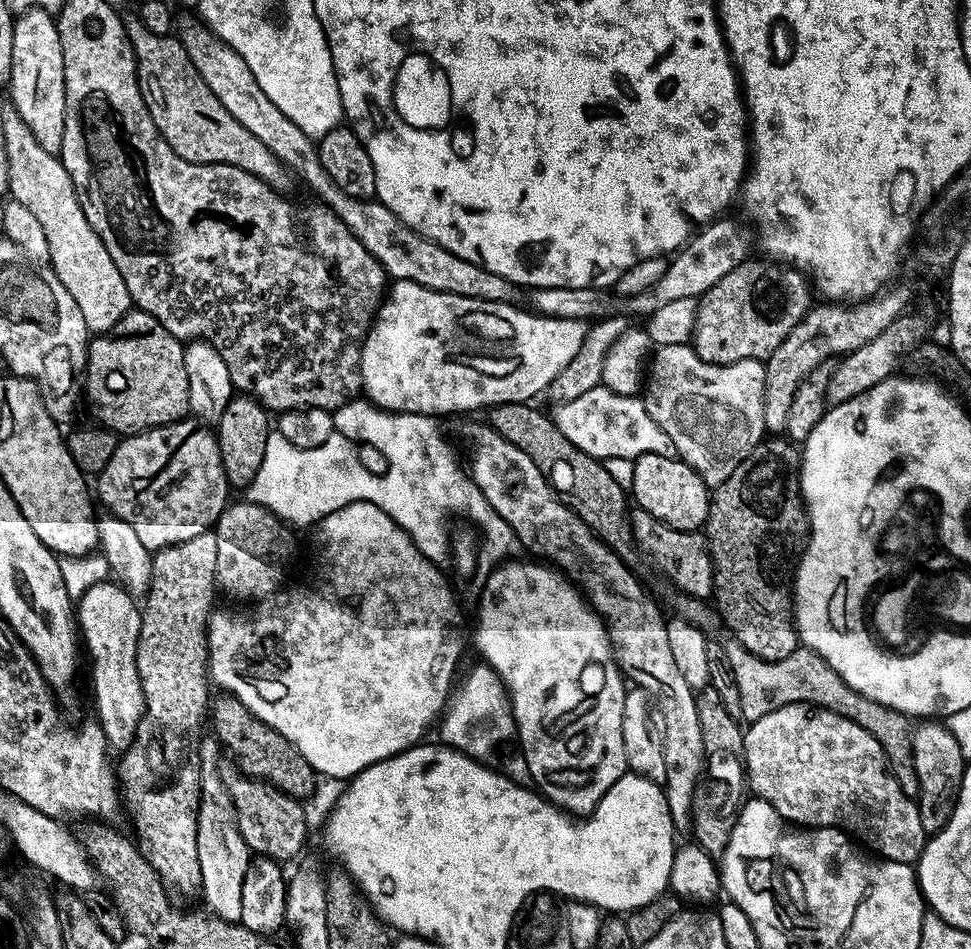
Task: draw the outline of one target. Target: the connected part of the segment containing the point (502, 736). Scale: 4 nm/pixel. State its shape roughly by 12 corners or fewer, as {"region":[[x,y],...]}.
{"region":[[477,664],[439,725],[447,746],[527,783],[508,693]]}

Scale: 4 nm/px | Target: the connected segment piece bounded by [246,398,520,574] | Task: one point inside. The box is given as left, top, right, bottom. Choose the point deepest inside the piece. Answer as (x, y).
(424, 484)

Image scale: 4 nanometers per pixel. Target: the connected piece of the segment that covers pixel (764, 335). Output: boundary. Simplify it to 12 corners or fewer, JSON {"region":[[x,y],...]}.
{"region":[[749,258],[699,297],[711,364],[767,360],[808,313],[809,277]]}

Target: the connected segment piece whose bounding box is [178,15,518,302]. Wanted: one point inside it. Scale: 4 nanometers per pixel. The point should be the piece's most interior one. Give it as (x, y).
(405, 255)

